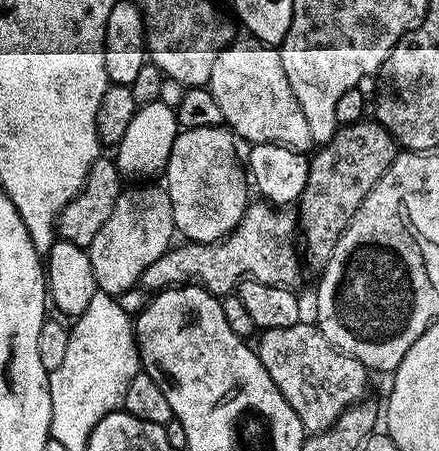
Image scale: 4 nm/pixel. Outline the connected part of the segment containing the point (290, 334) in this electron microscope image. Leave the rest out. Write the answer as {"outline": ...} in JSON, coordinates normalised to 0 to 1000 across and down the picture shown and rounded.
{"outline":[[[686,716],[670,725],[624,725],[599,732],[590,747],[592,758],[581,758],[579,772],[597,814],[606,814],[615,840],[624,840],[624,849],[633,858],[633,867],[642,867],[651,894],[661,894],[661,902],[670,902],[679,929],[704,962],[743,956],[779,920],[779,911],[788,911],[813,889],[831,887],[836,871],[829,869],[838,863],[843,820],[815,794],[761,772],[743,752],[743,743],[733,743],[727,721]]]}

